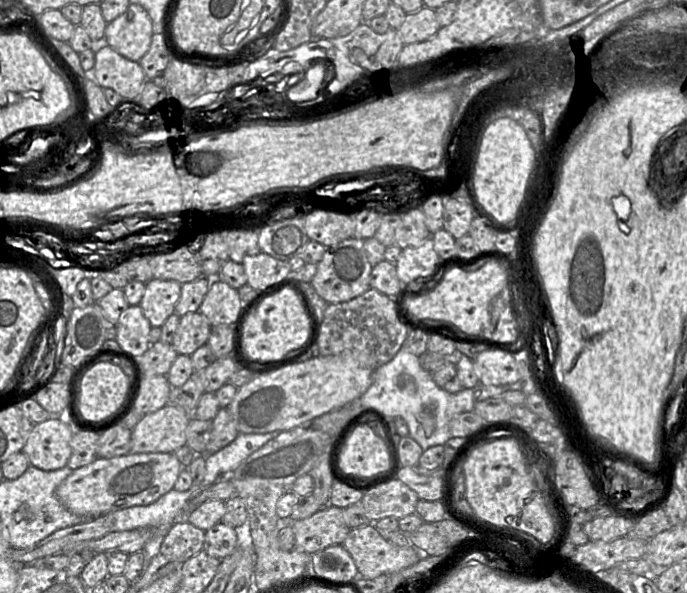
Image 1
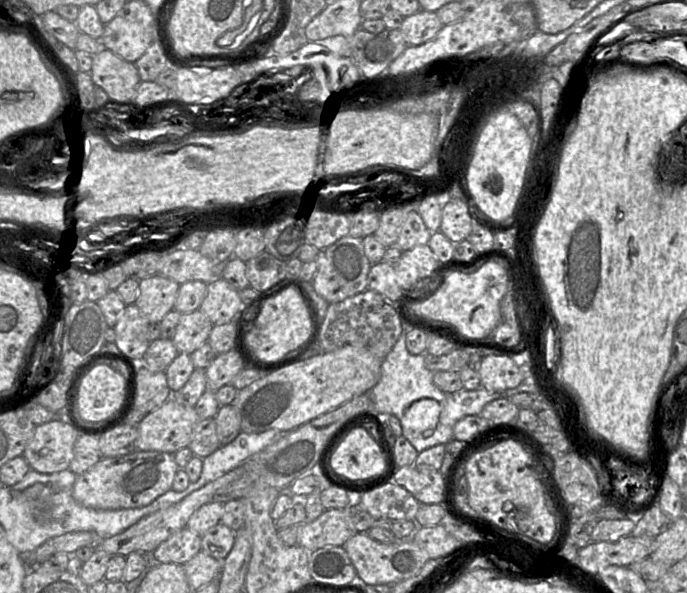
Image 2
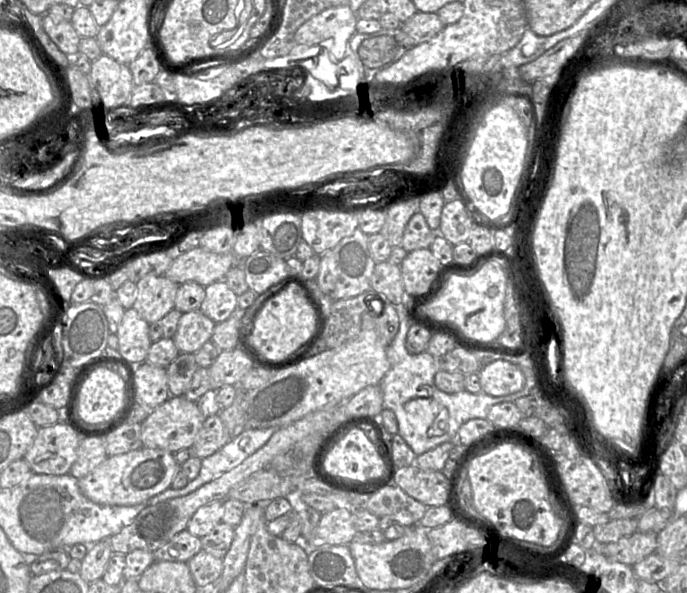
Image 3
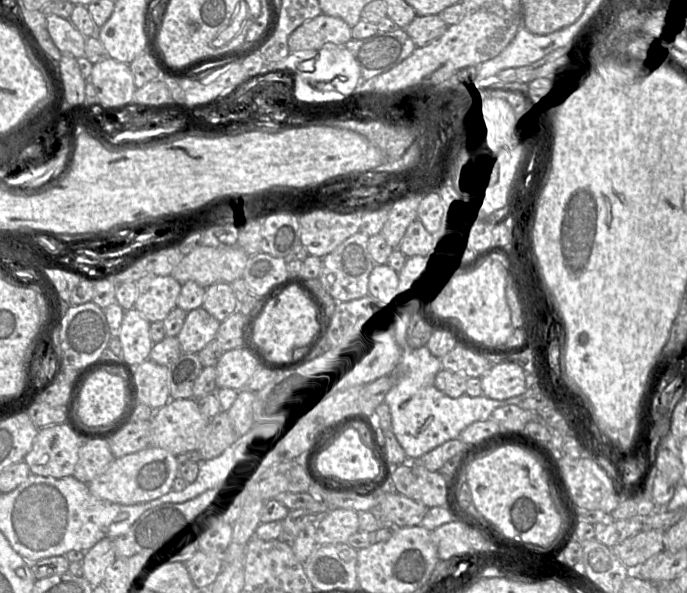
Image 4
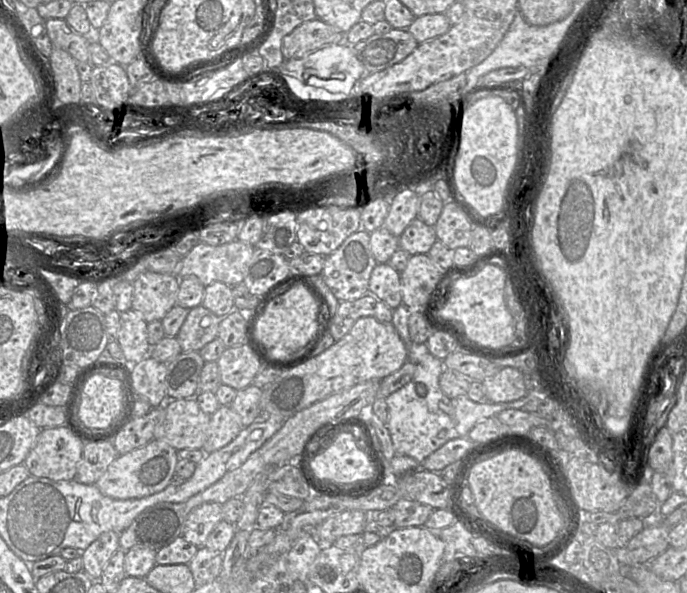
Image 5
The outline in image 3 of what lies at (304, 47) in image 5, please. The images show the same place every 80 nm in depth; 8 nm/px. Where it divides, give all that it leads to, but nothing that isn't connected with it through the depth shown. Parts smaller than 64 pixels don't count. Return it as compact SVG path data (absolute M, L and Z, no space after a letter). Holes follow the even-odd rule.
M327 6L297 29L295 46L317 45L333 38L331 61L337 63L347 55L347 43L356 33L357 20L357 13L354 13L349 6Z

